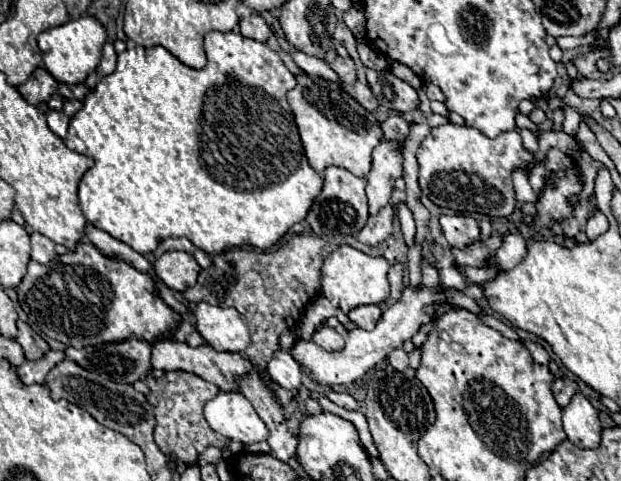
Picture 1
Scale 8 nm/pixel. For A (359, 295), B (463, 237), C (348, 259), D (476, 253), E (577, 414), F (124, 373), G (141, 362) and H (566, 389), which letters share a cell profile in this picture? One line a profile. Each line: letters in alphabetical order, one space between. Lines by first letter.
A C
B
D
E
F G
H

